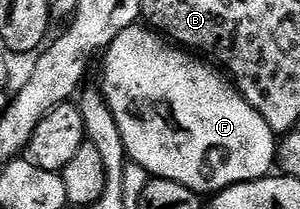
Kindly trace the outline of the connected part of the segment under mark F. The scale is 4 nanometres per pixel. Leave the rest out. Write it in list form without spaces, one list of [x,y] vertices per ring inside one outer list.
[[[143,25],[125,29],[125,33],[111,42],[102,59],[103,100],[117,121],[117,129],[121,129],[127,159],[141,165],[148,176],[177,181],[200,193],[218,193],[226,187],[272,174],[277,163],[276,132],[271,131],[265,117],[245,101],[230,78],[220,74],[210,62],[172,45]]]

